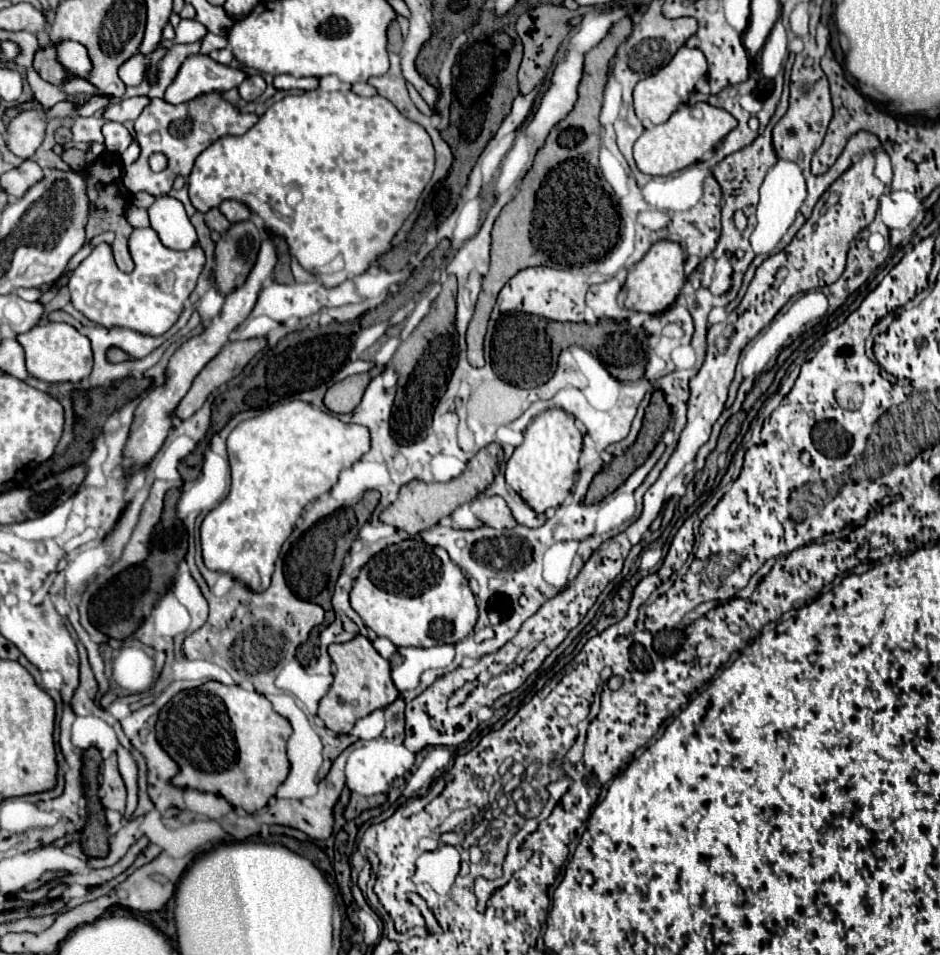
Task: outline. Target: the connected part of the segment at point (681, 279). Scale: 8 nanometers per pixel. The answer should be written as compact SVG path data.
M657 241L647 255L629 271L625 281L625 307L643 311L643 313L657 313L665 311L679 295L685 285L685 253L683 247L675 241Z

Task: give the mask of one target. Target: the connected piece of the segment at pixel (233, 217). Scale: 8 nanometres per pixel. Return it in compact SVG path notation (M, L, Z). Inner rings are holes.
M223 201L219 205L219 211L227 217L227 221L233 225L233 223L239 223L239 221L247 221L251 217L249 209L245 205L241 205L239 201Z

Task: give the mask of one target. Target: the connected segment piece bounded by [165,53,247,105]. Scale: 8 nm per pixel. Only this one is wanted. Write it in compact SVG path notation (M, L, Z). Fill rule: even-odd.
M189 55L177 77L173 79L173 83L167 87L165 91L165 101L169 103L185 103L185 101L191 101L193 97L199 97L201 93L209 93L209 91L229 91L231 87L239 87L243 81L247 79L247 71L244 71L242 68L231 68L229 65L222 65L213 61L209 55Z

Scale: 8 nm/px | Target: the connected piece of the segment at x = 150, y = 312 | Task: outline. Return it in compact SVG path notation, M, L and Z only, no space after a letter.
M133 229L131 237L129 237L129 253L133 257L135 269L127 275L121 273L113 261L113 253L111 253L111 245L101 243L93 249L93 253L73 271L67 287L71 291L71 303L77 311L81 311L87 319L91 319L97 325L103 327L125 327L125 329L133 329L145 335L163 335L181 315L183 311L183 301L189 297L189 293L195 289L197 277L205 265L205 255L203 249L199 245L195 245L189 251L173 251L161 245L161 241L157 241L157 235L153 233L153 229Z

